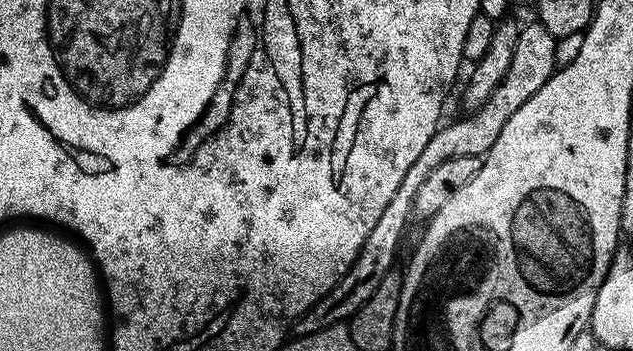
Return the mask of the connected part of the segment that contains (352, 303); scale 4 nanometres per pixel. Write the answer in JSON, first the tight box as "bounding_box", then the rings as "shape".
{"bounding_box":[292,20,559,335],"shape":[[[531,20],[527,26],[523,25],[518,31],[516,40],[516,53],[512,55],[512,65],[508,67],[508,76],[504,76],[502,83],[492,92],[479,110],[467,113],[462,120],[456,122],[447,121],[439,125],[437,132],[424,144],[424,152],[416,156],[414,163],[408,167],[408,173],[404,180],[400,180],[400,188],[392,195],[392,200],[388,200],[388,205],[384,208],[384,213],[380,220],[376,220],[372,232],[368,232],[368,240],[364,240],[362,251],[356,256],[352,268],[344,272],[344,276],[319,302],[311,306],[297,322],[293,323],[292,330],[295,335],[315,334],[318,330],[326,330],[330,326],[345,323],[353,318],[354,313],[359,310],[376,292],[380,280],[388,276],[390,270],[395,269],[394,261],[398,258],[398,245],[402,242],[402,236],[406,232],[406,221],[412,218],[412,200],[416,200],[416,192],[419,191],[422,181],[440,164],[445,164],[455,156],[476,156],[482,158],[490,151],[492,144],[496,144],[496,136],[500,136],[500,131],[508,120],[512,120],[516,108],[520,104],[528,104],[544,84],[554,75],[557,60],[557,44],[559,39],[554,38],[548,32],[544,24],[537,20]]]}

